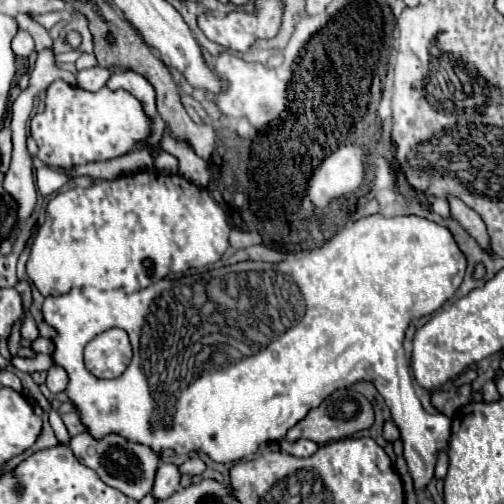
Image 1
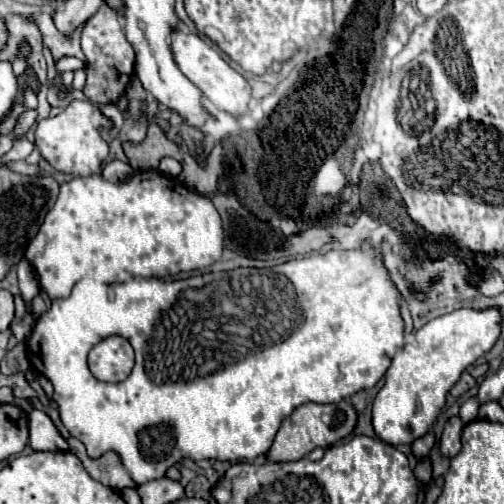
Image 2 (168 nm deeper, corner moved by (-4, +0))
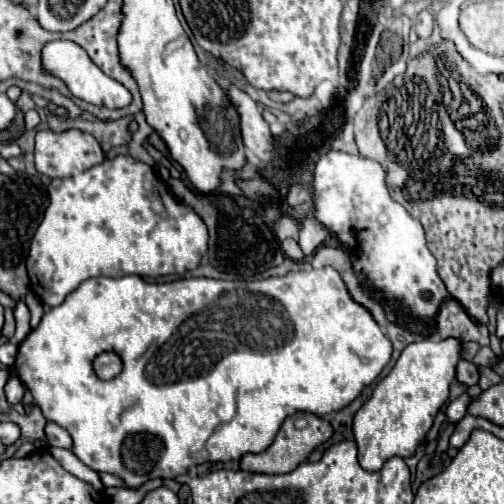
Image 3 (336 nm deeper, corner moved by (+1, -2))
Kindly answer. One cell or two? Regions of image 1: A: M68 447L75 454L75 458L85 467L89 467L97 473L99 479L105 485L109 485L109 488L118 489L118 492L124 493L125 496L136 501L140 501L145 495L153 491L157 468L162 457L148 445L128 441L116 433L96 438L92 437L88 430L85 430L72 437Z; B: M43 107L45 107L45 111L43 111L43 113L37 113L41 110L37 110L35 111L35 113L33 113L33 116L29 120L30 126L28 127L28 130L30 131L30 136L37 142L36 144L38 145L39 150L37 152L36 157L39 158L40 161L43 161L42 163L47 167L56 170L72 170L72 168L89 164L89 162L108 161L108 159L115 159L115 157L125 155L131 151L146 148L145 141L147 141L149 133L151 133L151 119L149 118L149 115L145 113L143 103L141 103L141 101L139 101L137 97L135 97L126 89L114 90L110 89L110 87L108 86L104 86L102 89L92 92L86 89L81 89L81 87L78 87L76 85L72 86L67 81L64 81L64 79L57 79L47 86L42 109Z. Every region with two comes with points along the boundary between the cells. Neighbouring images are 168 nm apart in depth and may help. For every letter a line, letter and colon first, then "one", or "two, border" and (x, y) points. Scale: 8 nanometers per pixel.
A: one
B: one

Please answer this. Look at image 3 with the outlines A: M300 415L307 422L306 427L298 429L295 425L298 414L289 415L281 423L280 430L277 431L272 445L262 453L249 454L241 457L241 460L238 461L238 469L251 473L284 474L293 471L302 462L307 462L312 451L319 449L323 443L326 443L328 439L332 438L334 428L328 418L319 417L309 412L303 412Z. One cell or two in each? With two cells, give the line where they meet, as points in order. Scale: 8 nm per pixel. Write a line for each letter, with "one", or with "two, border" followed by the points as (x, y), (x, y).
A: one

